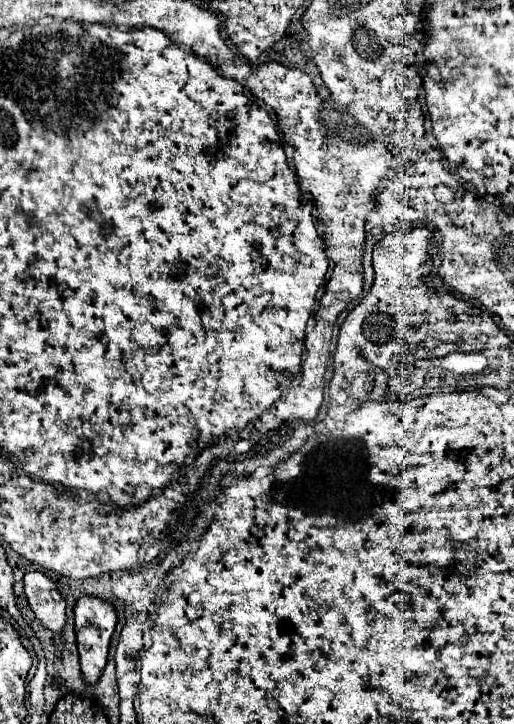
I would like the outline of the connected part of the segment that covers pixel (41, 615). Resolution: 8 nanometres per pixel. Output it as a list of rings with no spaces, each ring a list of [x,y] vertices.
[[[32,571],[24,575],[24,595],[36,619],[56,635],[62,635],[66,623],[66,601],[56,585],[44,573]]]

